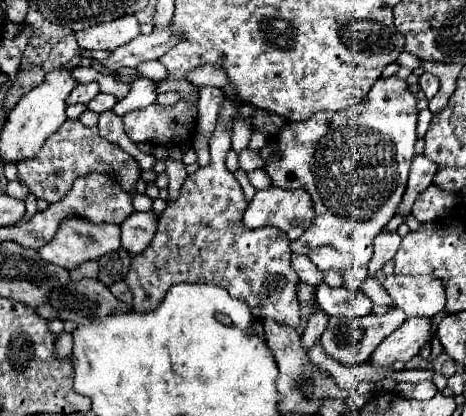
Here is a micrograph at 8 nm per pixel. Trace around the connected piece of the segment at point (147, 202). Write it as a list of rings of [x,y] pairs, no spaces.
[[[81,120],[65,122],[55,134],[49,136],[49,144],[43,144],[39,156],[35,156],[33,160],[21,160],[17,164],[17,168],[19,168],[19,180],[29,184],[29,190],[37,198],[47,200],[49,204],[61,200],[65,196],[67,188],[79,176],[85,176],[89,172],[111,172],[111,170],[117,174],[119,186],[129,190],[129,194],[133,196],[133,208],[137,212],[149,212],[151,204],[153,204],[153,200],[149,196],[137,196],[133,192],[133,186],[139,180],[139,172],[141,172],[135,158],[131,154],[127,154],[121,146],[101,138],[97,128],[83,126]]]

